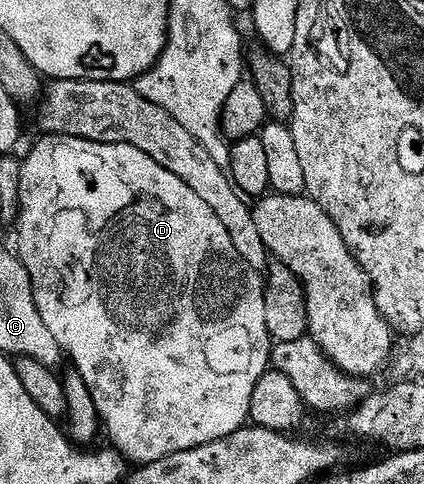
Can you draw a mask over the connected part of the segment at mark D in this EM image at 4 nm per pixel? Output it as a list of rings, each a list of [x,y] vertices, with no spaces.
[[[47,133],[42,136],[44,139],[32,149],[21,163],[21,185],[19,186],[19,217],[17,220],[17,228],[19,227],[19,247],[17,246],[17,254],[19,259],[25,265],[25,269],[31,274],[31,291],[35,295],[35,304],[41,313],[41,321],[45,321],[45,325],[49,328],[49,333],[53,333],[57,345],[63,350],[64,356],[71,359],[70,366],[78,371],[79,375],[85,381],[85,385],[89,389],[89,393],[93,397],[93,405],[97,405],[97,413],[99,414],[102,426],[105,428],[105,435],[111,438],[110,446],[118,451],[128,464],[146,465],[148,463],[156,463],[165,457],[169,457],[173,453],[181,453],[189,449],[197,449],[201,445],[209,445],[213,441],[221,441],[225,437],[229,437],[233,433],[237,433],[242,427],[248,426],[250,415],[250,402],[253,399],[254,387],[261,377],[269,370],[271,361],[271,349],[273,340],[269,329],[265,329],[265,297],[263,296],[264,280],[261,278],[260,272],[254,267],[249,266],[241,257],[241,253],[237,253],[236,247],[233,245],[229,233],[225,230],[225,225],[221,225],[217,213],[213,213],[213,209],[209,209],[209,205],[205,205],[205,201],[201,201],[201,197],[197,197],[197,193],[193,193],[193,189],[189,189],[189,185],[185,185],[185,181],[181,181],[181,177],[173,177],[173,173],[169,173],[169,169],[161,169],[161,165],[157,165],[157,161],[153,161],[153,157],[145,157],[145,153],[141,153],[141,149],[133,149],[133,145],[117,145],[116,143],[98,143],[97,141],[89,141],[81,137],[69,137],[68,135],[57,135]]]

